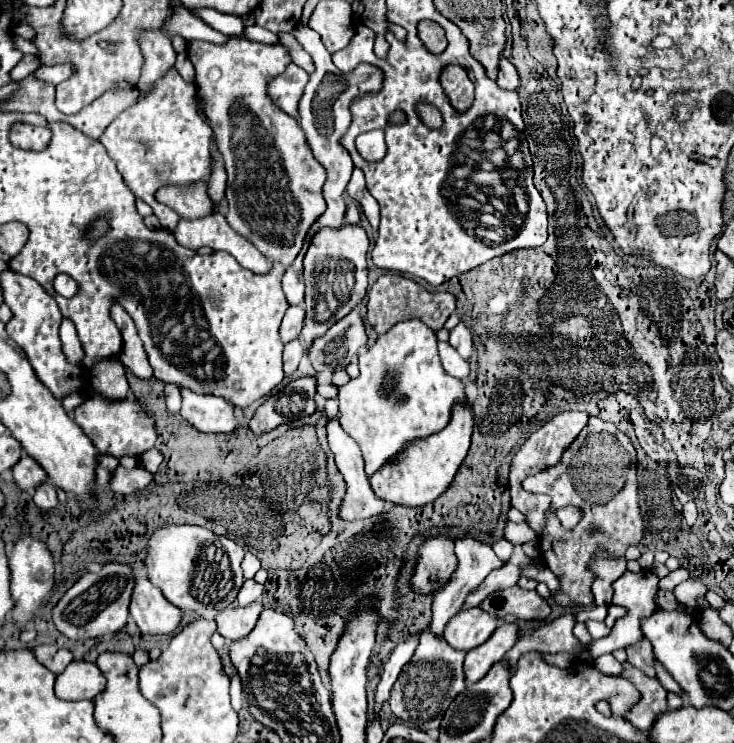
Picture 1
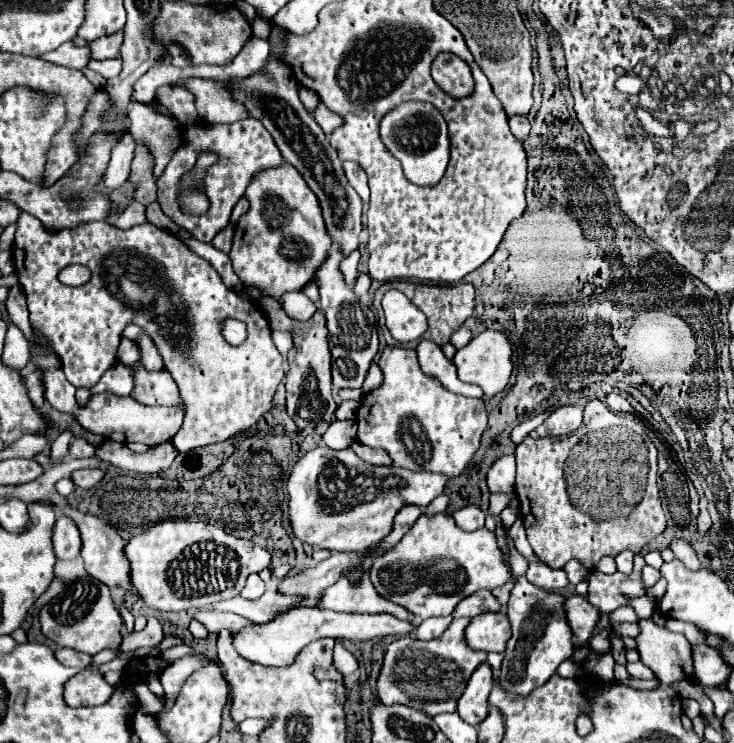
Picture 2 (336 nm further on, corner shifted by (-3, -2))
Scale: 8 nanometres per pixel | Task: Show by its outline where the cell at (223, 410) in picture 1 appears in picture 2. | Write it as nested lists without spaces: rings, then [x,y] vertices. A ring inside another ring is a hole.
[[[138,369],[134,375],[134,389],[130,393],[142,405],[166,405],[166,407],[180,407],[184,411],[184,403],[180,399],[180,391],[176,381],[170,377],[168,371],[148,373]]]

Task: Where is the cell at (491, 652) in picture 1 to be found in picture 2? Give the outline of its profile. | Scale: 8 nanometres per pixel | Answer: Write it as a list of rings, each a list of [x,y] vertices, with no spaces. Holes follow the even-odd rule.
[[[482,663],[472,673],[468,687],[462,693],[462,699],[458,701],[458,713],[466,723],[476,727],[488,715],[488,695],[492,687],[494,687],[492,667],[488,663]]]

